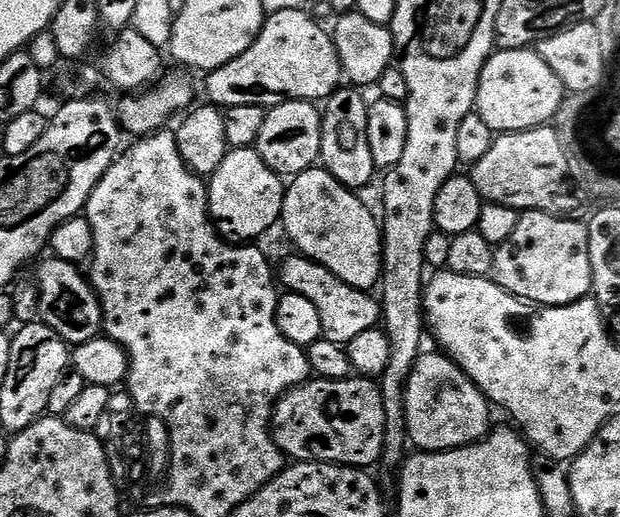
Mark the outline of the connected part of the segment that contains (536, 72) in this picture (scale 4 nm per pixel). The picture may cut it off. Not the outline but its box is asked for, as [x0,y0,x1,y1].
[475,48,566,134]

